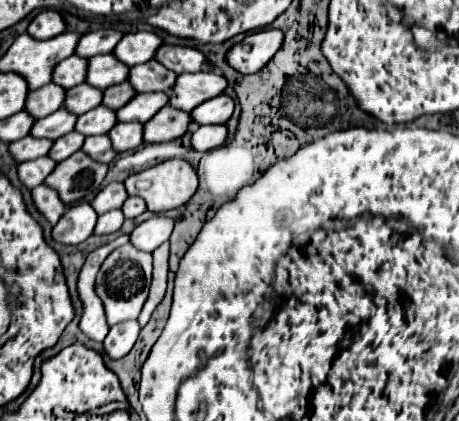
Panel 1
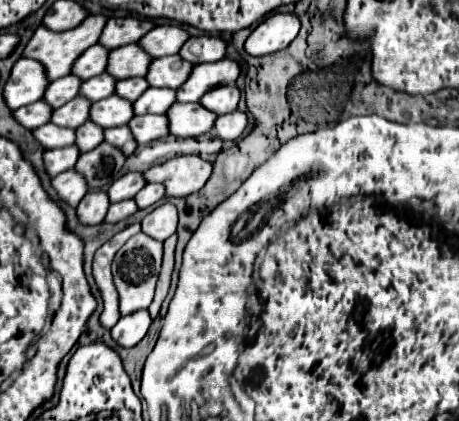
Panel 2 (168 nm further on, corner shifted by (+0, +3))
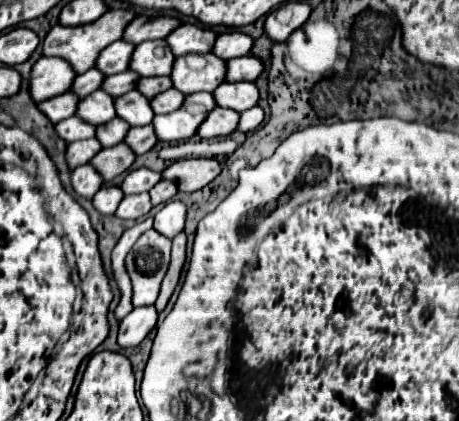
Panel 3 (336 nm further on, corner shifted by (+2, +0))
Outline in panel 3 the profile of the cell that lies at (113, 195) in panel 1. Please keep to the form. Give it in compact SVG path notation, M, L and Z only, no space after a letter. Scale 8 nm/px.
M138 168L134 172L130 172L124 182L122 182L122 192L124 196L130 196L130 194L140 194L140 192L148 192L156 182L160 182L160 174L154 172L154 170L148 170L148 168Z

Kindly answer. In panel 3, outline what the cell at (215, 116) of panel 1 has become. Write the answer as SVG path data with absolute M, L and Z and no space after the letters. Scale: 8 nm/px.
M224 82L214 90L212 96L216 100L216 106L230 108L234 112L244 112L244 110L256 106L258 88L254 82L238 82L238 84Z

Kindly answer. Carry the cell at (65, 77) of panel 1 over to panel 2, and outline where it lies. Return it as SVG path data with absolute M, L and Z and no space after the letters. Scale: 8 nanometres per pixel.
M100 43L92 45L90 49L86 49L82 53L82 57L78 57L78 61L72 67L72 73L76 73L84 81L104 73L106 65L108 65L108 53L110 53L110 49L106 49L104 45L100 45Z

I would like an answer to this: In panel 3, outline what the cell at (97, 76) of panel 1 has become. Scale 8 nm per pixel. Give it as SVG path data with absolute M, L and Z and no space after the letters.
M164 40L142 42L134 48L128 70L138 76L168 76L170 62L174 62L172 52L166 48Z

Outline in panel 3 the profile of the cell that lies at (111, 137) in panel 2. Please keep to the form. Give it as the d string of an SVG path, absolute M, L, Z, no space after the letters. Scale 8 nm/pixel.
M150 124L148 126L140 126L140 128L130 128L128 134L124 136L124 144L128 144L134 154L148 152L156 144Z

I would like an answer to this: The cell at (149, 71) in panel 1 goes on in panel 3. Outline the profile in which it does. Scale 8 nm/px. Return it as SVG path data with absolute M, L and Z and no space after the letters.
M204 54L202 58L206 60L206 66L200 70L190 68L184 56L174 60L170 80L176 90L180 90L184 94L192 94L192 92L200 92L200 90L212 92L222 82L226 62L218 60L214 54Z

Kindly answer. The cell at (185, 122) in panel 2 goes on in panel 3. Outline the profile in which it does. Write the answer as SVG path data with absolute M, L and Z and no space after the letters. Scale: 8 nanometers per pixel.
M214 108L208 112L206 120L198 126L196 136L200 138L214 138L214 136L226 136L236 130L238 124L238 112L230 112L228 108Z

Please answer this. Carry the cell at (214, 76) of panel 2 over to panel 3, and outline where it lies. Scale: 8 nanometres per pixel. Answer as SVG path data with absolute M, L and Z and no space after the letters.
M242 56L226 62L226 76L224 82L242 82L242 80L256 80L256 76L264 70L262 62L254 56Z

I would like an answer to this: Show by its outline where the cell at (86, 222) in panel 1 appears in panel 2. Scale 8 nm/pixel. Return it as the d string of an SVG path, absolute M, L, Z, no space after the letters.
M90 191L78 205L78 217L86 225L98 225L104 221L108 207L110 199L106 191Z

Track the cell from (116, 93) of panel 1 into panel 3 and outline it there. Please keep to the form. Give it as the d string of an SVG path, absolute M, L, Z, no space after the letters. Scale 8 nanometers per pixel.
M158 76L158 78L140 78L136 82L136 90L146 96L146 98L154 98L156 94L160 94L162 90L170 88L170 78L168 76Z

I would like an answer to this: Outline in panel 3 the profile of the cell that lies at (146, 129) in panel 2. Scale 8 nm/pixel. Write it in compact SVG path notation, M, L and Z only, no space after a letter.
M194 92L184 98L184 104L162 116L154 116L152 126L158 142L172 142L184 140L196 134L196 126L206 118L206 112L214 108L212 92Z

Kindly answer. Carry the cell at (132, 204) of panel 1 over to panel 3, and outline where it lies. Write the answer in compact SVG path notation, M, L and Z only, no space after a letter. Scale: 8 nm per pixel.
M160 180L148 194L150 194L150 200L154 206L164 204L164 202L172 200L172 196L176 196L176 184L170 180Z

